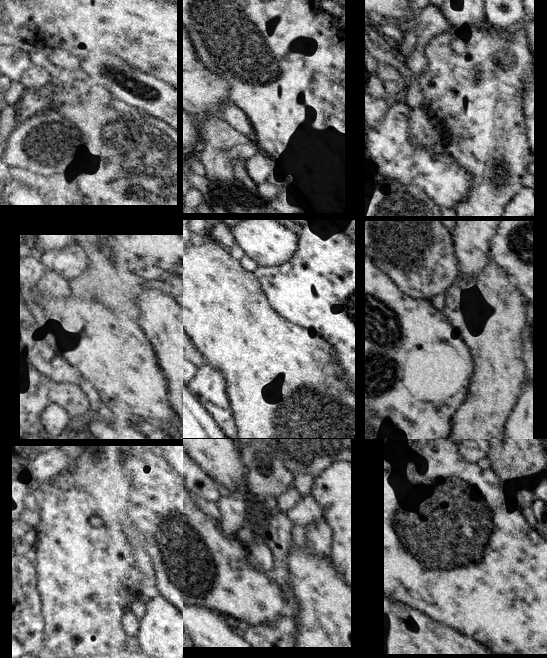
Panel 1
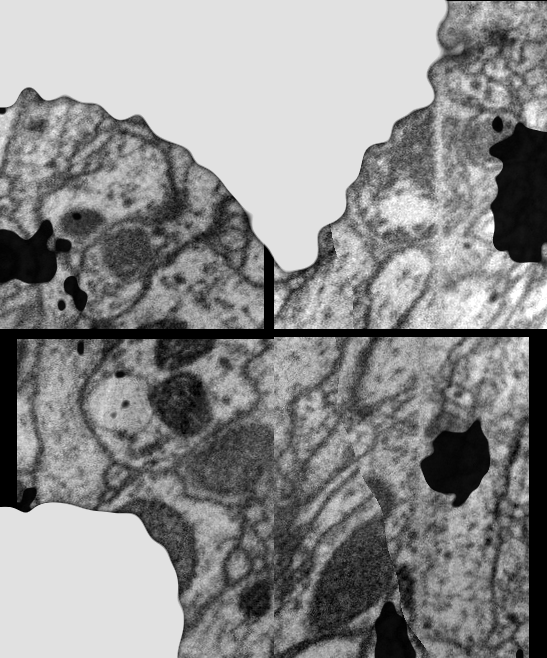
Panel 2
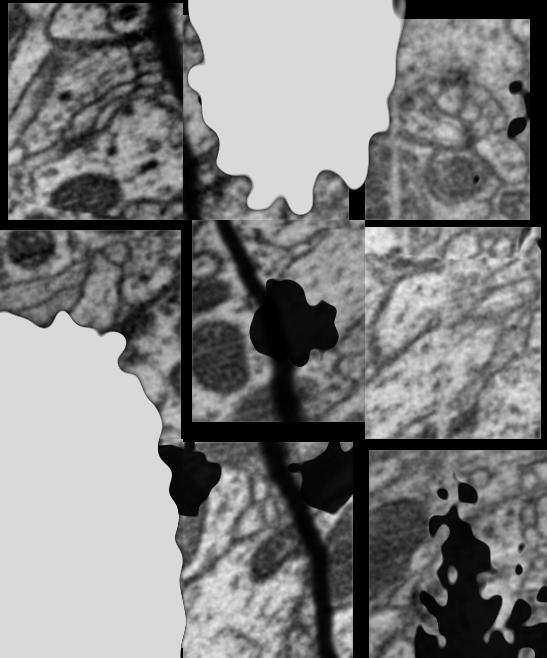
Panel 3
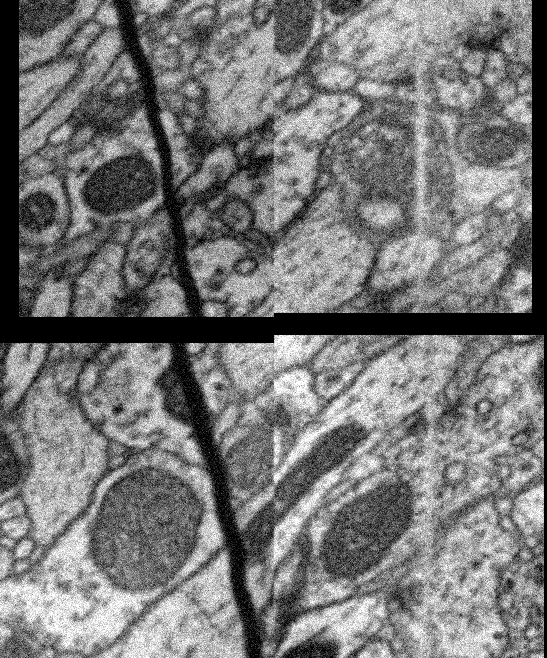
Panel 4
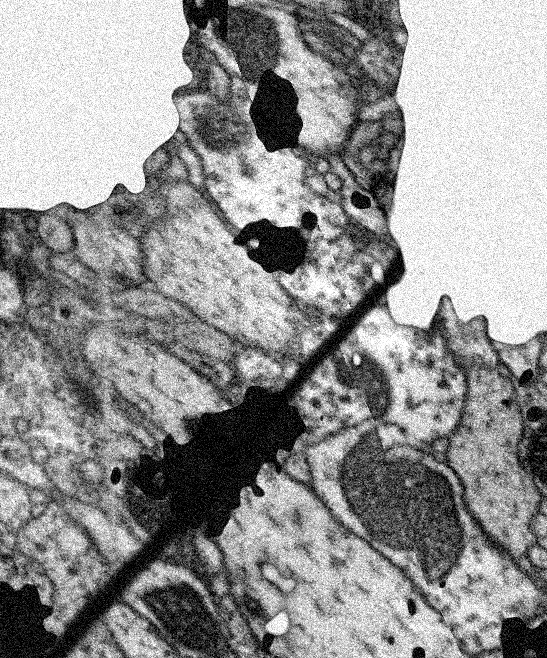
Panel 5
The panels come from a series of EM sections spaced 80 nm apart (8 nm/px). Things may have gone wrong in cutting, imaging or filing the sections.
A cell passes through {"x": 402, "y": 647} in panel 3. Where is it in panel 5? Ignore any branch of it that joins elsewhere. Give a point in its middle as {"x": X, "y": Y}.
{"x": 147, "y": 651}

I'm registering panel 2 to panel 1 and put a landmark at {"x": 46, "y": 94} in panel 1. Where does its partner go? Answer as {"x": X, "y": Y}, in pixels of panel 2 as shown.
{"x": 488, "y": 90}

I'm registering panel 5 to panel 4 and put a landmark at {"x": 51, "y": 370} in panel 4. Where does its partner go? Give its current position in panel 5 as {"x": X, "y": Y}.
{"x": 497, "y": 362}

